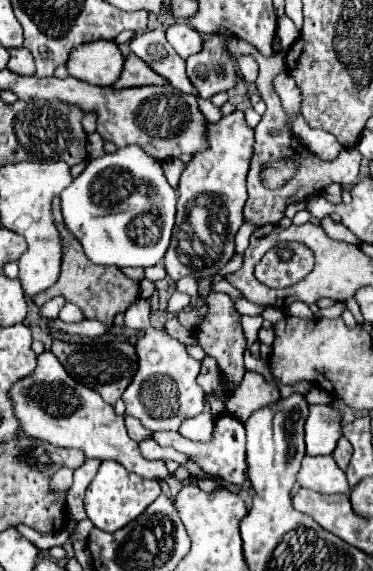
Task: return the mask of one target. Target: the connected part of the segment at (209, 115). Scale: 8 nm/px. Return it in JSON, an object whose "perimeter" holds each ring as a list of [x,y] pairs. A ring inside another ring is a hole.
{"perimeter":[[[200,101],[200,109],[210,123],[216,123],[216,121],[222,119],[222,111],[218,107],[214,107],[210,101]]]}

